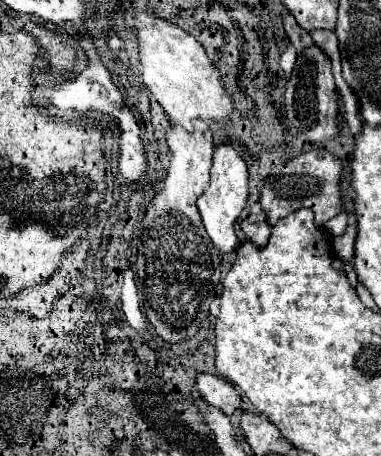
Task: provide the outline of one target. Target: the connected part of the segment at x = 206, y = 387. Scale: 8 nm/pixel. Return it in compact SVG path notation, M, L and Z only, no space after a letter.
M199 373L197 375L197 389L209 405L219 407L221 411L225 411L227 417L231 417L231 413L241 409L241 399L239 399L237 389L229 381L225 381L223 377Z

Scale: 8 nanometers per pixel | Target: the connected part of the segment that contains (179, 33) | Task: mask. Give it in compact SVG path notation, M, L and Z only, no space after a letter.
M133 3L123 11L123 17L129 21L129 27L137 37L143 83L165 109L169 119L191 131L191 119L195 117L209 121L225 121L231 117L233 103L223 89L221 75L193 35L169 21L155 17L147 9L135 9Z

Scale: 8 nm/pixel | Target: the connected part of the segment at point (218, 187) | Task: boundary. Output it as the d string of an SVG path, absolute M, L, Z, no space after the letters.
M227 143L213 147L213 167L211 167L211 181L205 187L205 191L197 197L197 209L201 213L203 225L207 229L207 235L217 245L221 253L231 253L237 245L235 235L235 221L241 215L245 203L247 203L247 163L243 157Z

